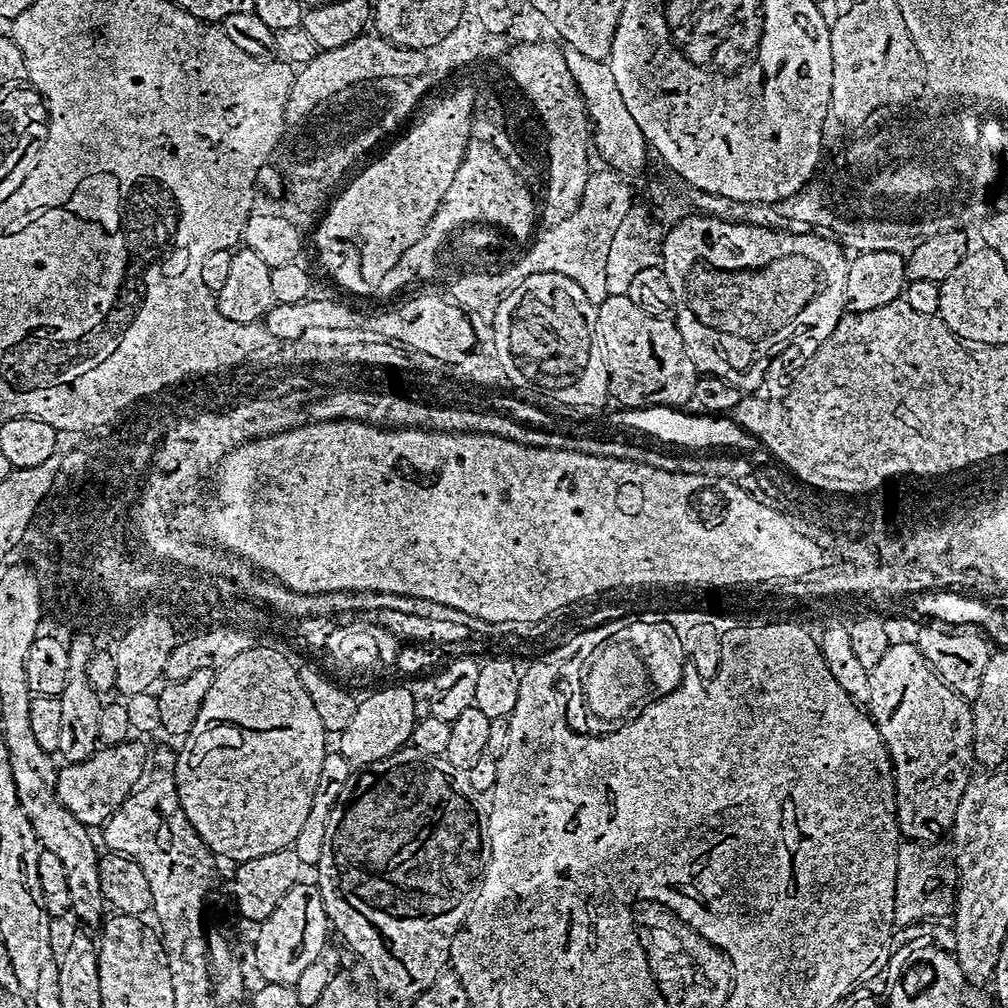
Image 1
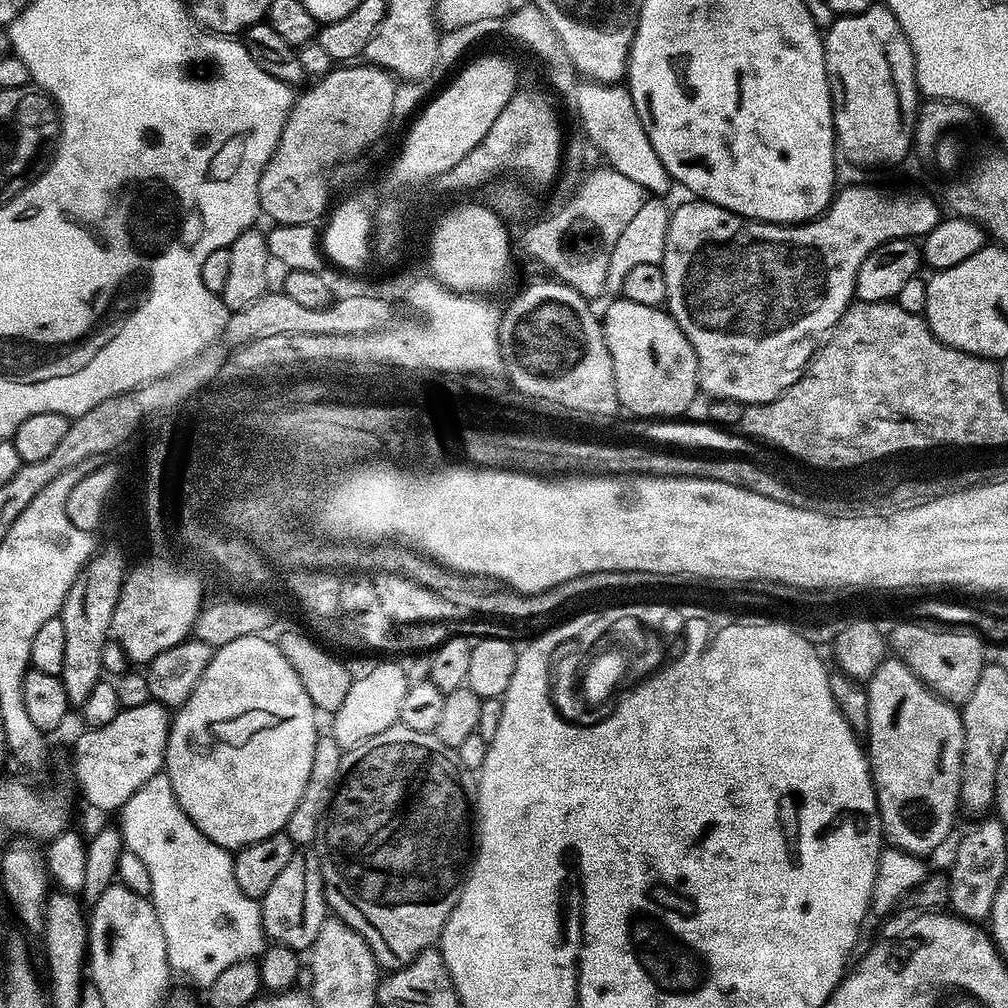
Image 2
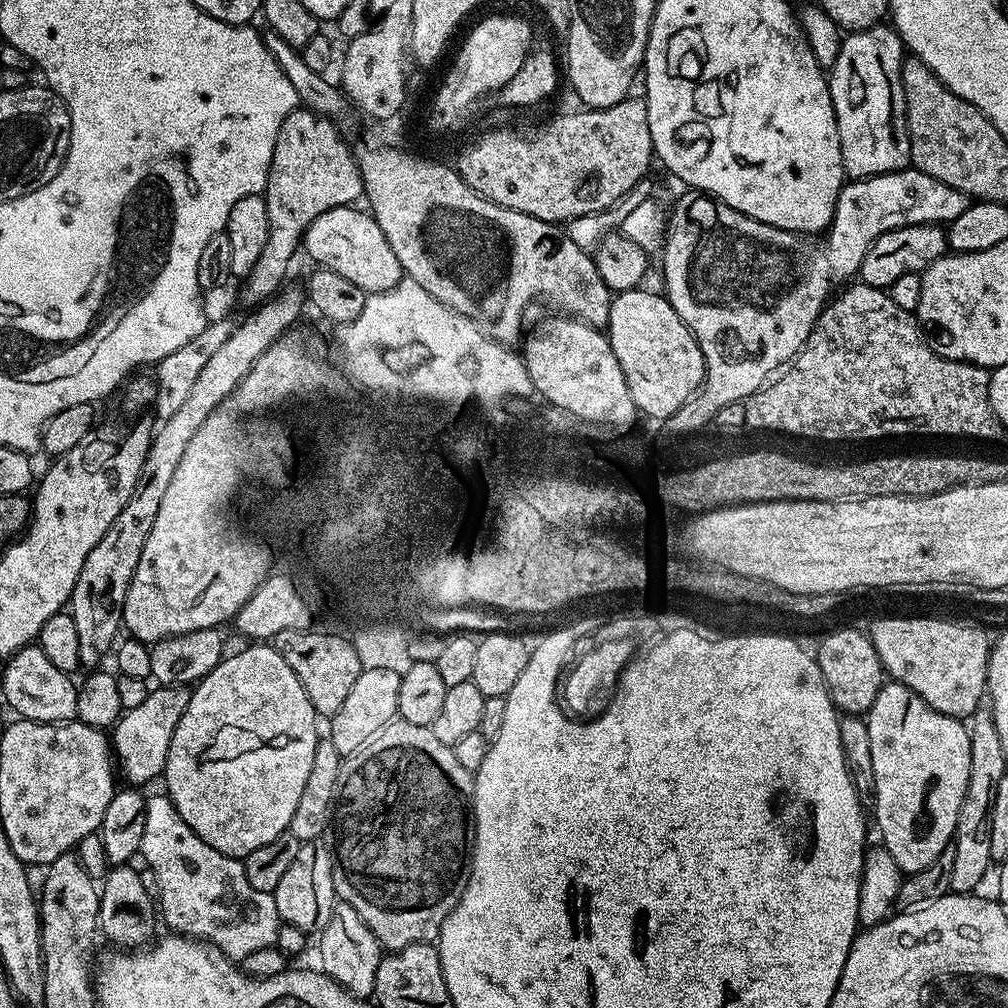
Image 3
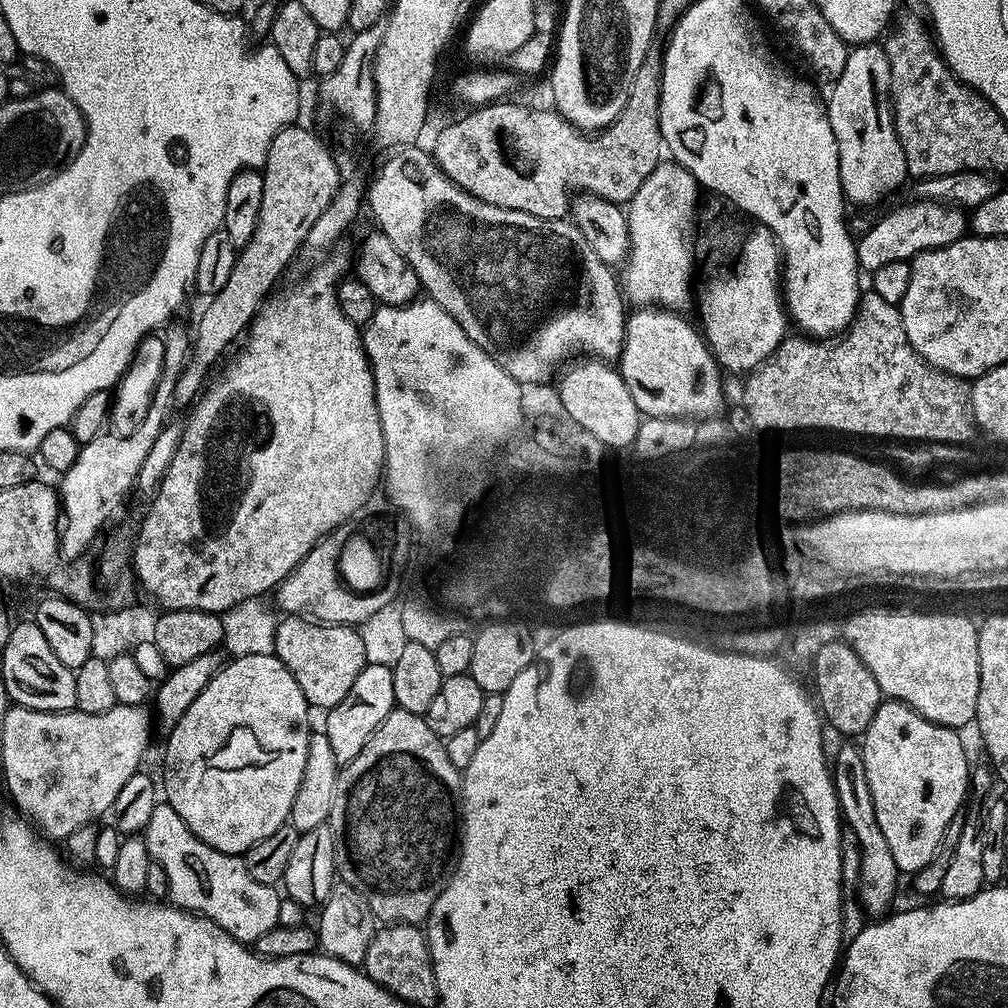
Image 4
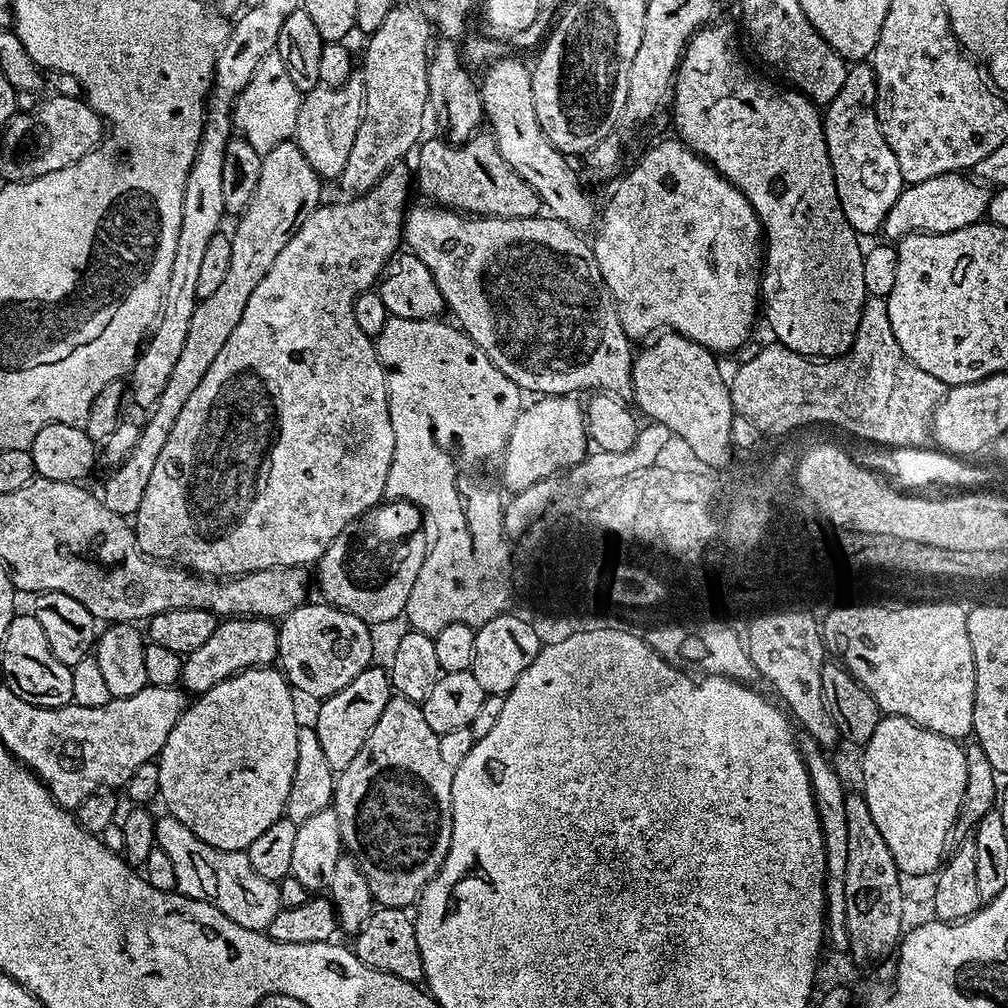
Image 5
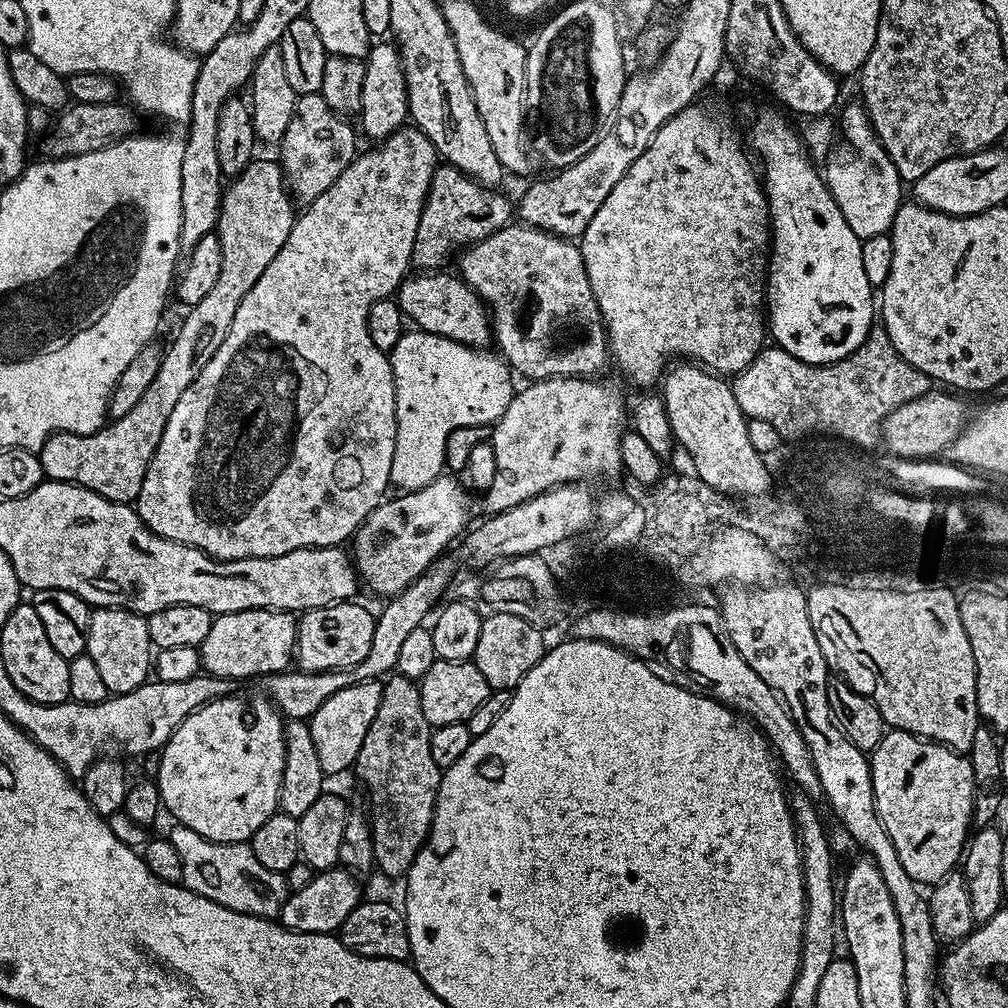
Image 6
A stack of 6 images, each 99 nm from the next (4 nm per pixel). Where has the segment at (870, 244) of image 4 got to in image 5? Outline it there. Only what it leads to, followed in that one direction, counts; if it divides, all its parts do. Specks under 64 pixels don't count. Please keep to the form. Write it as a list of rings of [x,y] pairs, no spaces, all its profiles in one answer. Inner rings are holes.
[[[947,172],[938,174],[938,178],[926,178],[926,182],[909,184],[901,192],[898,202],[890,206],[890,214],[886,214],[882,229],[883,239],[888,242],[899,242],[903,236],[909,236],[911,232],[950,234],[950,230],[962,230],[971,224],[979,224],[988,215],[988,203],[991,197],[992,192],[985,185],[963,172]]]

